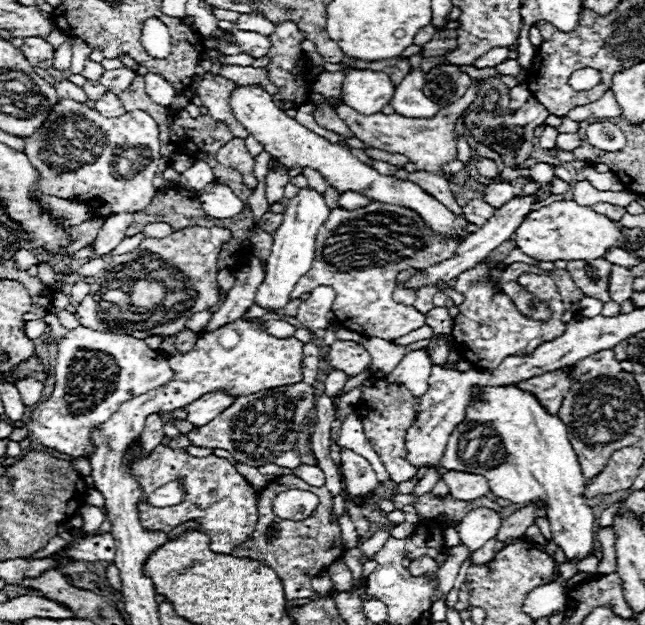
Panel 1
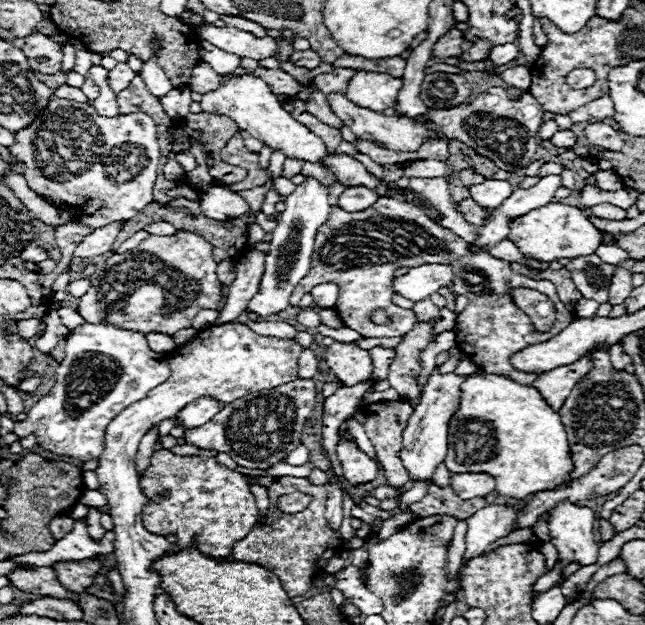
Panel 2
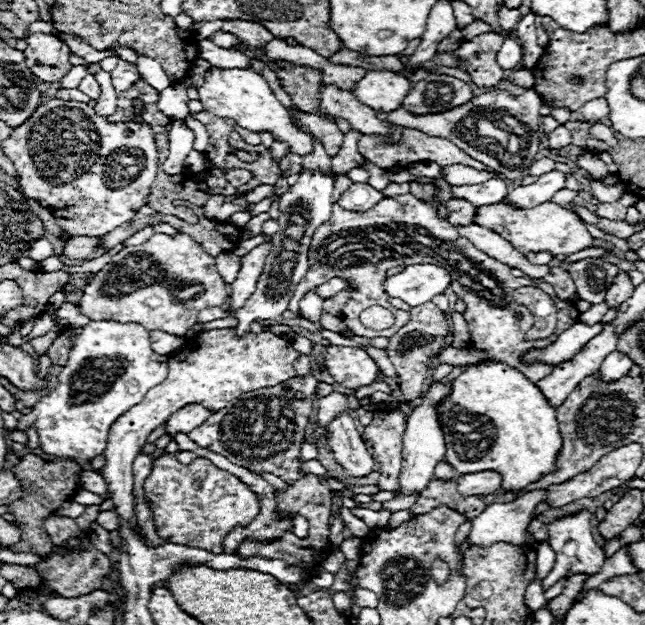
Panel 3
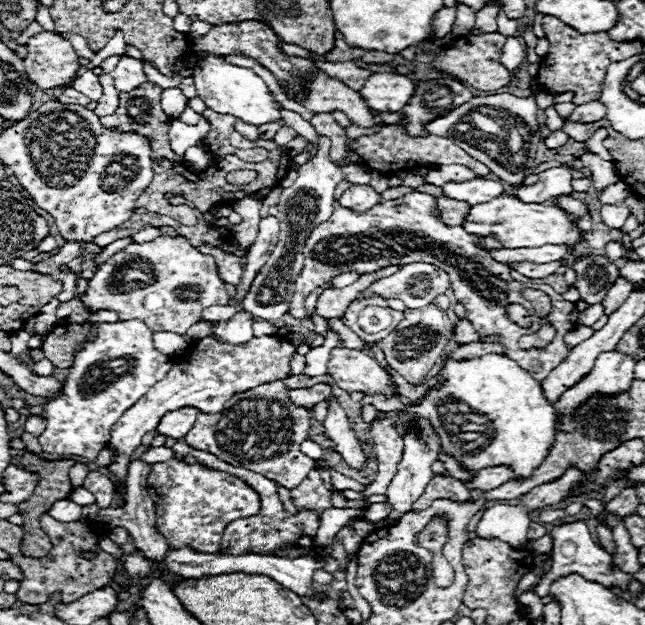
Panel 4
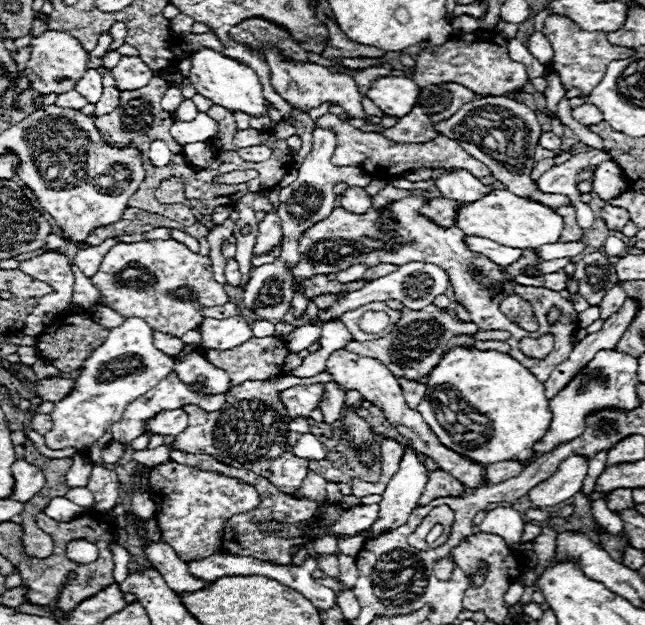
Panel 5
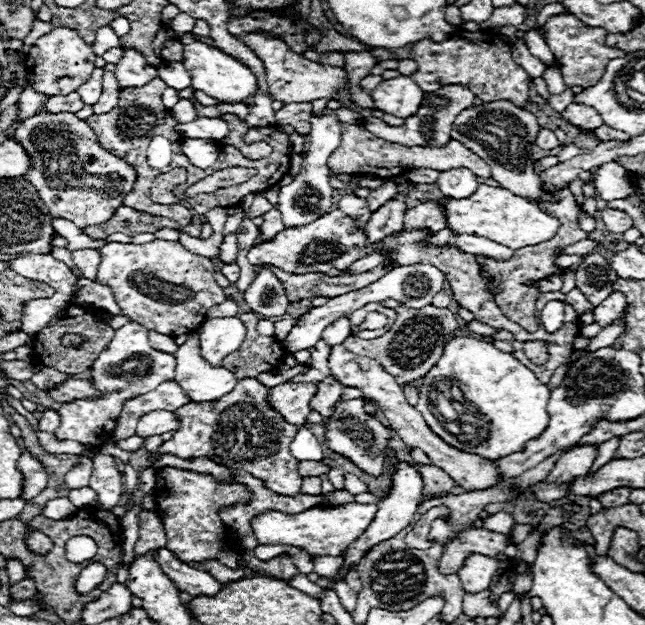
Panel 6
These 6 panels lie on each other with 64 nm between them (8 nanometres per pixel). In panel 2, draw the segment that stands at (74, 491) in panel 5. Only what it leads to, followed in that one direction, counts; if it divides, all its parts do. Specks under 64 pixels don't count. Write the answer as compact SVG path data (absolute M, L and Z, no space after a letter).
M86 490L84 496L80 498L82 504L90 506L90 508L100 508L100 506L106 506L106 498L98 492L98 490Z

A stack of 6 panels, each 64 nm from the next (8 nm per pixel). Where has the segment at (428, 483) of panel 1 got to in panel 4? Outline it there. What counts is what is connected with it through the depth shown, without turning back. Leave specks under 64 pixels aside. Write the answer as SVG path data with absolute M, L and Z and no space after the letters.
M370 504L368 508L364 508L364 516L358 518L358 520L364 520L366 524L368 524L368 522L378 522L378 520L382 520L386 514L388 514L388 506L386 506L386 504Z

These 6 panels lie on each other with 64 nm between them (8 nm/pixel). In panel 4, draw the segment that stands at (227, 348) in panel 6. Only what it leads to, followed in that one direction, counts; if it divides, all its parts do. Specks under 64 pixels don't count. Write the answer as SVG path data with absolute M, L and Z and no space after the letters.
M318 134L318 154L314 158L310 158L306 164L302 164L298 168L298 174L300 174L298 180L290 188L282 190L280 204L278 204L278 220L280 220L278 244L276 244L274 252L270 254L268 262L264 264L264 268L260 268L260 272L256 274L256 280L252 282L248 296L244 296L244 312L238 312L228 322L216 322L212 326L210 332L216 336L216 340L220 340L224 344L226 342L228 344L244 344L250 338L254 338L254 334L252 334L254 318L264 318L264 320L272 322L288 312L288 306L290 306L290 300L294 294L294 282L304 264L304 254L302 254L304 242L316 224L320 224L320 222L328 220L328 216L332 216L332 206L336 202L336 198L334 198L336 184L342 180L348 180L350 184L369 184L370 170L365 166L340 167L328 160L330 144L332 142L326 136Z

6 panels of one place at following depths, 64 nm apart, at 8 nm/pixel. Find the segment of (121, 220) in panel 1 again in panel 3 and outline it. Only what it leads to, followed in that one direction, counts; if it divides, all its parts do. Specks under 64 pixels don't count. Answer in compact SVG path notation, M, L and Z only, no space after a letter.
M78 236L68 240L68 244L62 250L60 258L66 260L84 260L94 254L94 248L100 246L100 238L90 238L90 236Z

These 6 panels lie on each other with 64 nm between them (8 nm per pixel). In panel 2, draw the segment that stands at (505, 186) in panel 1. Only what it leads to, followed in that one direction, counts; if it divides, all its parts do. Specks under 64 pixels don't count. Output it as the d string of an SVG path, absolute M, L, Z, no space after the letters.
M486 180L482 184L468 186L466 192L472 200L476 200L476 204L484 208L498 208L512 194L512 184L506 180Z

